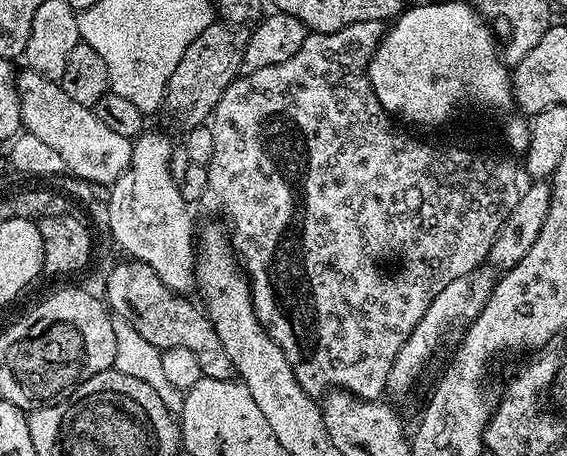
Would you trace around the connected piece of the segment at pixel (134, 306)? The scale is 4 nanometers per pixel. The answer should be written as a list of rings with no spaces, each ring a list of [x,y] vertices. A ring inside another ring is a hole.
[[[125,259],[113,272],[107,273],[108,281],[104,284],[103,299],[107,307],[119,319],[125,320],[157,348],[163,350],[182,346],[198,358],[201,377],[209,376],[215,380],[231,380],[236,376],[230,354],[222,346],[214,326],[199,307],[188,301],[187,295],[172,291],[162,282],[162,278],[146,262]]]

